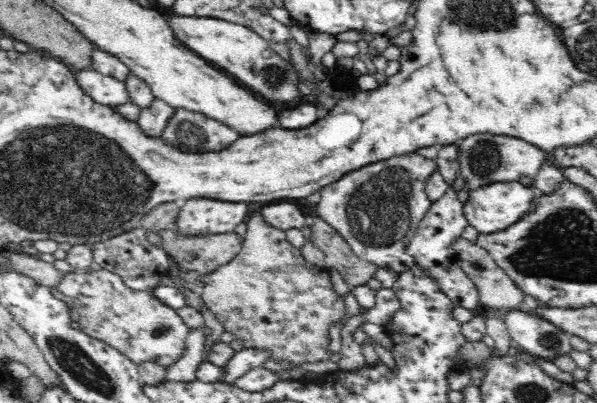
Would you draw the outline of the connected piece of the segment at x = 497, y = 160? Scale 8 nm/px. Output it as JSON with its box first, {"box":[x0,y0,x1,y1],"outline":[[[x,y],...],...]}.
{"box":[459,132,550,189],"outline":[[[489,132],[474,133],[465,136],[459,142],[461,177],[465,179],[465,187],[471,189],[497,180],[519,181],[521,177],[533,176],[539,171],[539,166],[548,160],[550,154],[533,143],[520,139],[519,136],[491,134]]]}

